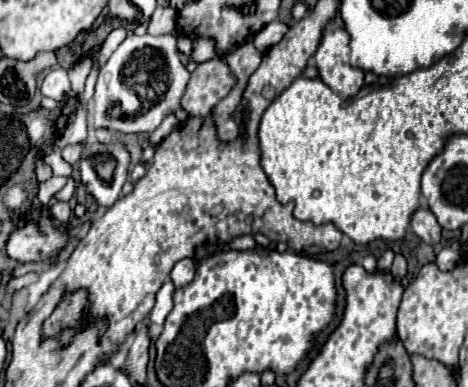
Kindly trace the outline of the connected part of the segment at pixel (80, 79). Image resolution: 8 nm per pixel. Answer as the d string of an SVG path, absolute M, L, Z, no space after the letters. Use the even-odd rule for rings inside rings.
M83 57L80 61L69 70L69 80L71 82L71 90L75 94L82 95L85 87L87 76L89 75L92 68L92 61L88 57ZM89 60L89 61L88 61Z

